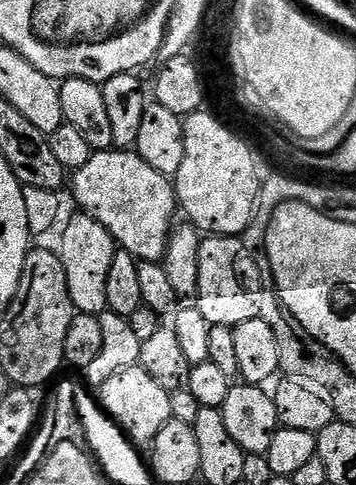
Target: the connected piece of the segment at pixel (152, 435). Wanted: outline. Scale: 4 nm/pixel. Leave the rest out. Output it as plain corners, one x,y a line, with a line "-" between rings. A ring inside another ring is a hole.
143,366
124,368
121,372
106,375
102,380
105,381
101,384
101,392
99,391
99,403
108,412
110,420
129,437
134,445
152,445
165,424
174,419
170,389
162,384
160,380
155,379

